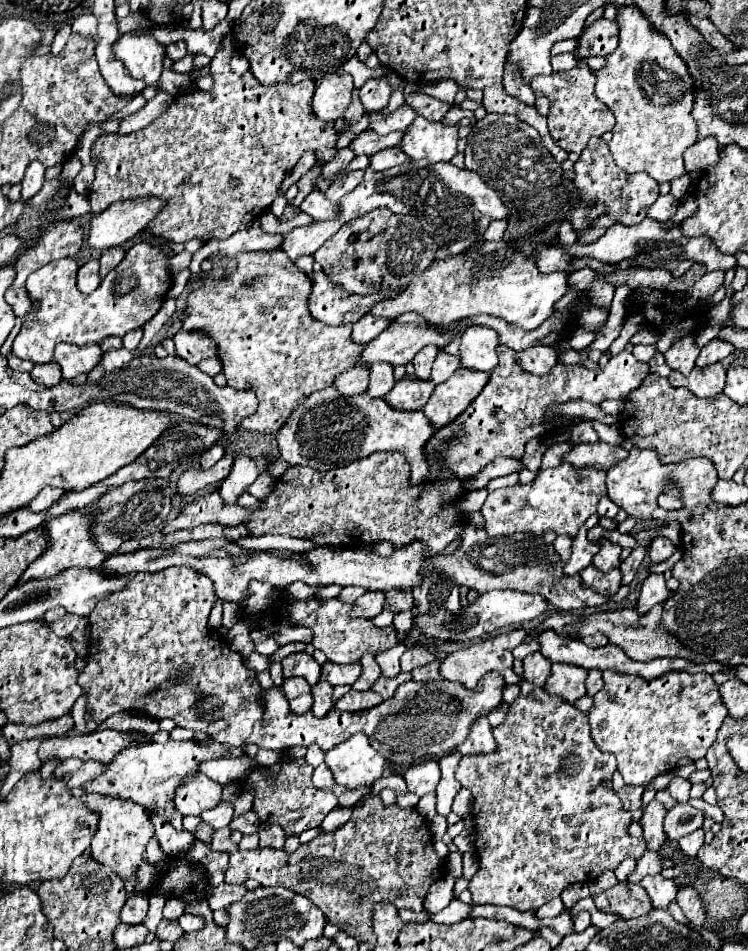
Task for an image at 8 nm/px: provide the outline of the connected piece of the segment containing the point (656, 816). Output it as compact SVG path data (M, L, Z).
M650 801L648 807L644 807L640 825L644 831L644 841L646 841L648 851L658 851L666 841L666 833L662 829L664 815L666 815L666 809L658 801Z

